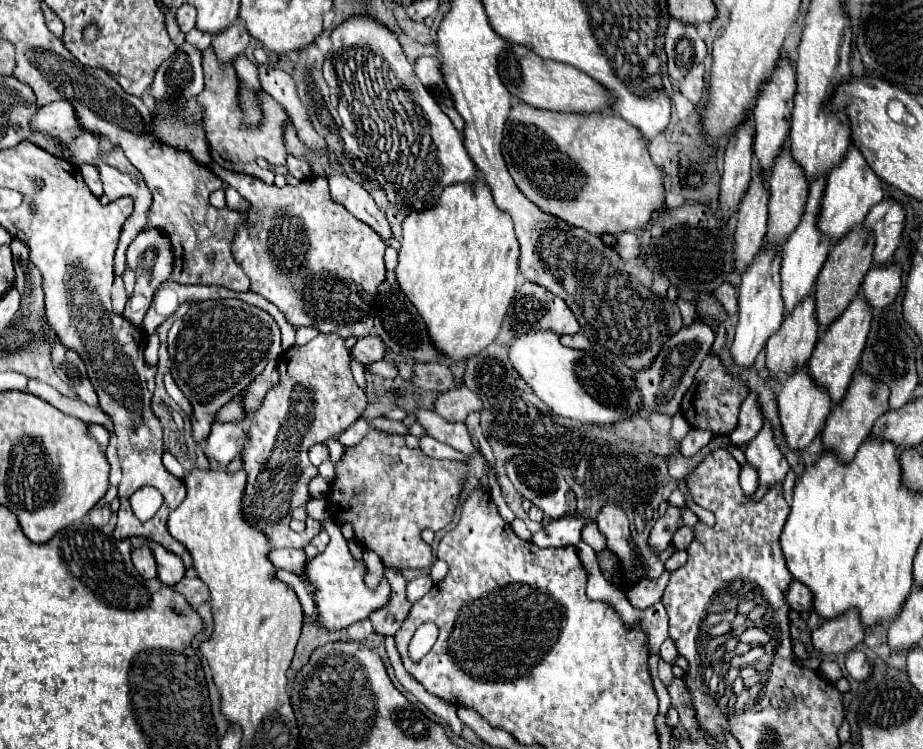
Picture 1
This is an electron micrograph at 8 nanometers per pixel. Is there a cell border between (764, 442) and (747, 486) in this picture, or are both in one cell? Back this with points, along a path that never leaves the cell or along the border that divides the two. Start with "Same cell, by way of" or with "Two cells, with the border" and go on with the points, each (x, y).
Two cells, with the border (747, 461), (758, 471), (758, 482), (760, 489)

